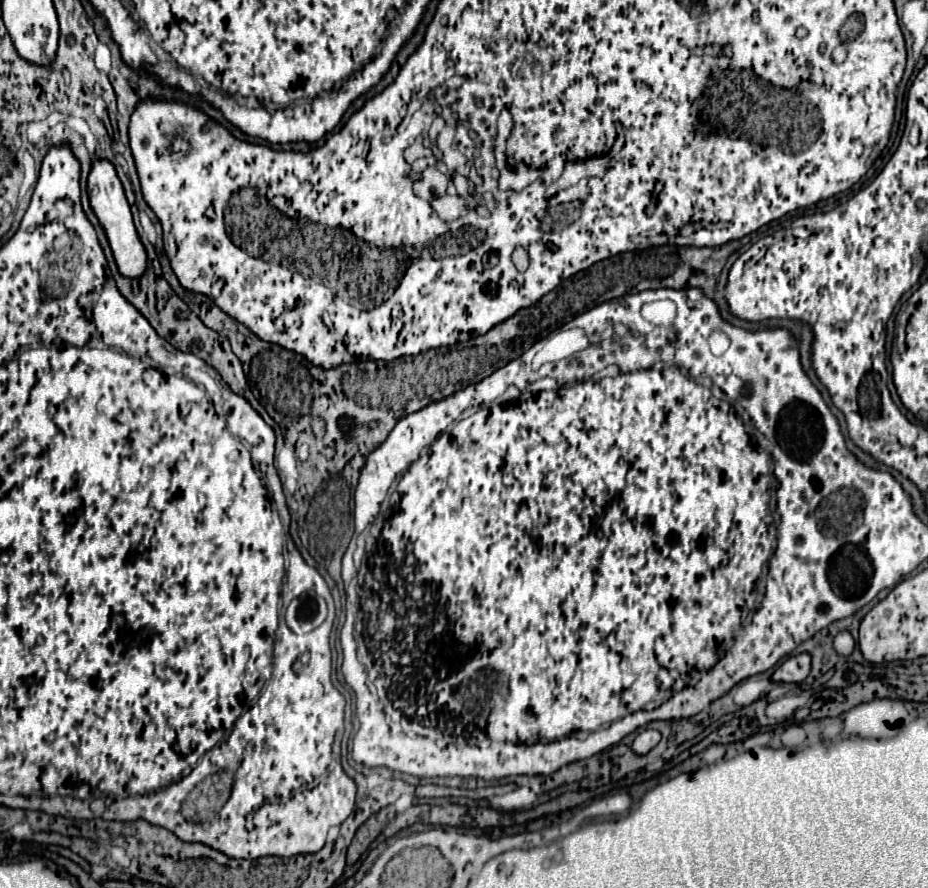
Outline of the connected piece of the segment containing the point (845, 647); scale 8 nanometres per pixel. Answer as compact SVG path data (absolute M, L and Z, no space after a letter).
M843 631L843 633L839 633L837 637L835 637L835 651L841 655L841 657L849 657L851 653L853 653L853 647L855 647L855 641L853 641L853 637L851 637L851 633L849 631Z

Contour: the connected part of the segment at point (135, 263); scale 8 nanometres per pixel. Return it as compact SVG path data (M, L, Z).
M95 161L93 169L89 173L89 179L87 179L87 189L89 189L91 207L93 207L99 223L101 223L101 227L107 233L109 245L113 249L113 257L115 257L117 267L119 267L119 273L123 277L129 277L129 279L139 279L147 271L147 253L145 253L145 247L143 247L143 243L135 231L131 209L129 209L129 203L125 199L123 185L115 173L115 167L109 161Z

